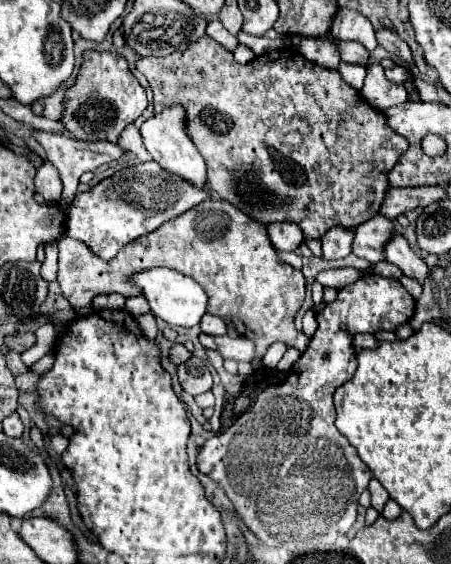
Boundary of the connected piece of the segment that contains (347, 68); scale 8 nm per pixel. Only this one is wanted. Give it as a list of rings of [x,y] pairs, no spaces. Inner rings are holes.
[[[341,62],[339,64],[339,74],[343,76],[343,80],[347,80],[347,84],[351,84],[355,90],[359,90],[363,86],[365,80],[365,72],[367,68],[361,64],[349,64],[349,62]]]

